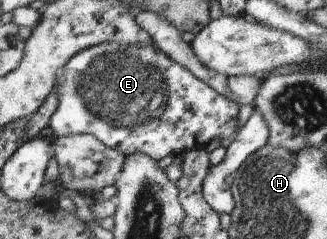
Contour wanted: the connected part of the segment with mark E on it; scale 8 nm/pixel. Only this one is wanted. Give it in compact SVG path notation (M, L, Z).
M152 42L143 47L102 43L81 50L56 71L54 89L58 100L47 126L56 136L88 133L124 156L140 151L158 161L167 154L204 148L210 139L222 138L227 142L236 130L237 104L215 93L182 65L172 62Z

